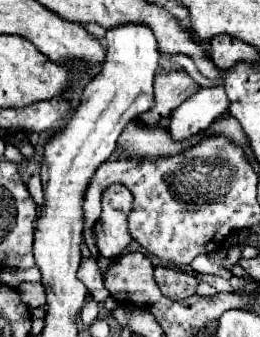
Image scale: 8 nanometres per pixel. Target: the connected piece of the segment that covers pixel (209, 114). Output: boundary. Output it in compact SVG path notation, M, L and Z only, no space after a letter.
M223 85L203 87L171 113L169 131L173 139L189 139L209 127L213 119L229 109L229 99Z

